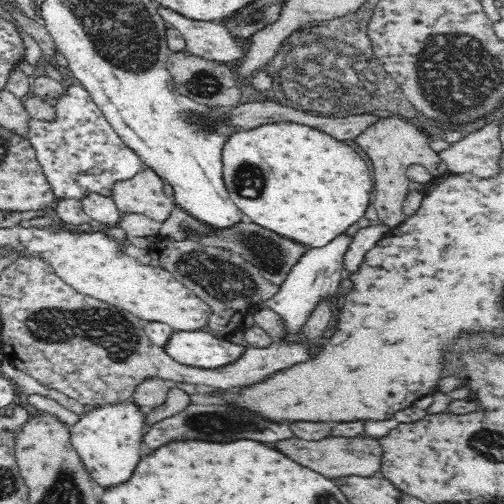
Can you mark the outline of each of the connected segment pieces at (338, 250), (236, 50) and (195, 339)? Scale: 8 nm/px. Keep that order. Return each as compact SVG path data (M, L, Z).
M346 232L338 234L332 242L324 244L324 246L314 246L310 248L302 260L290 270L288 278L284 280L282 284L282 290L272 298L272 300L266 300L266 302L258 302L254 308L258 310L276 310L278 314L282 314L286 318L286 322L290 324L290 330L294 332L288 332L286 338L282 338L282 342L298 342L302 340L300 336L300 326L306 324L306 316L310 314L310 310L316 306L318 300L322 298L330 298L336 294L340 282L344 280L344 258L346 258L346 252L350 250L350 244L354 242L354 238Z
M160 8L162 18L174 26L174 30L180 30L186 38L186 52L188 56L200 56L208 62L236 62L246 60L246 48L240 36L234 36L226 24L216 22L190 22L188 18Z
M208 330L204 332L176 332L174 338L166 346L166 354L170 354L172 360L176 360L182 366L192 366L200 370L224 370L224 366L232 366L238 362L248 348L242 344L234 344L228 338L222 338L218 334L212 334Z

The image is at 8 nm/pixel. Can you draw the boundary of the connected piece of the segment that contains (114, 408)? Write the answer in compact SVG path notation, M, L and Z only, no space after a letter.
M128 400L88 408L84 414L80 414L74 426L68 426L70 442L82 458L84 470L100 484L100 488L114 486L130 478L140 458L140 442L148 426L146 418L146 408L140 408L134 400Z

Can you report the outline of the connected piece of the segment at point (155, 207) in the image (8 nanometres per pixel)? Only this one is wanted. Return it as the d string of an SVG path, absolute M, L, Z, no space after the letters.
M144 162L134 176L112 182L110 198L118 206L120 214L146 214L164 222L176 208L176 202L162 192L164 184L166 180Z

